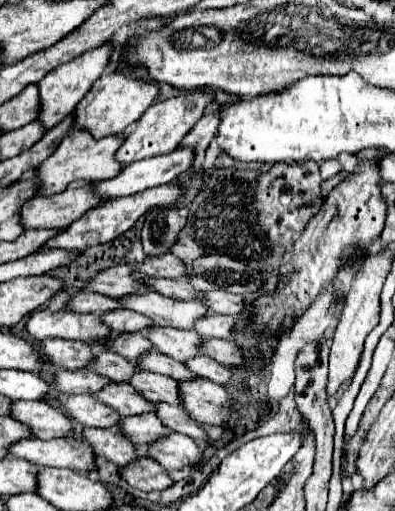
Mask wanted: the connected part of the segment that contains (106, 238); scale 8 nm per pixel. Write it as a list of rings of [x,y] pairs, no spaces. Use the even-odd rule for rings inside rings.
[[[162,184],[158,188],[150,188],[146,192],[138,192],[132,196],[124,196],[118,200],[106,200],[102,206],[86,212],[80,220],[76,220],[74,224],[70,224],[62,234],[58,234],[56,238],[48,240],[48,244],[42,248],[90,248],[90,246],[98,246],[98,244],[106,244],[118,236],[122,236],[126,230],[130,230],[136,220],[146,214],[150,208],[170,208],[174,206],[180,198],[182,198],[184,190],[180,184]]]

